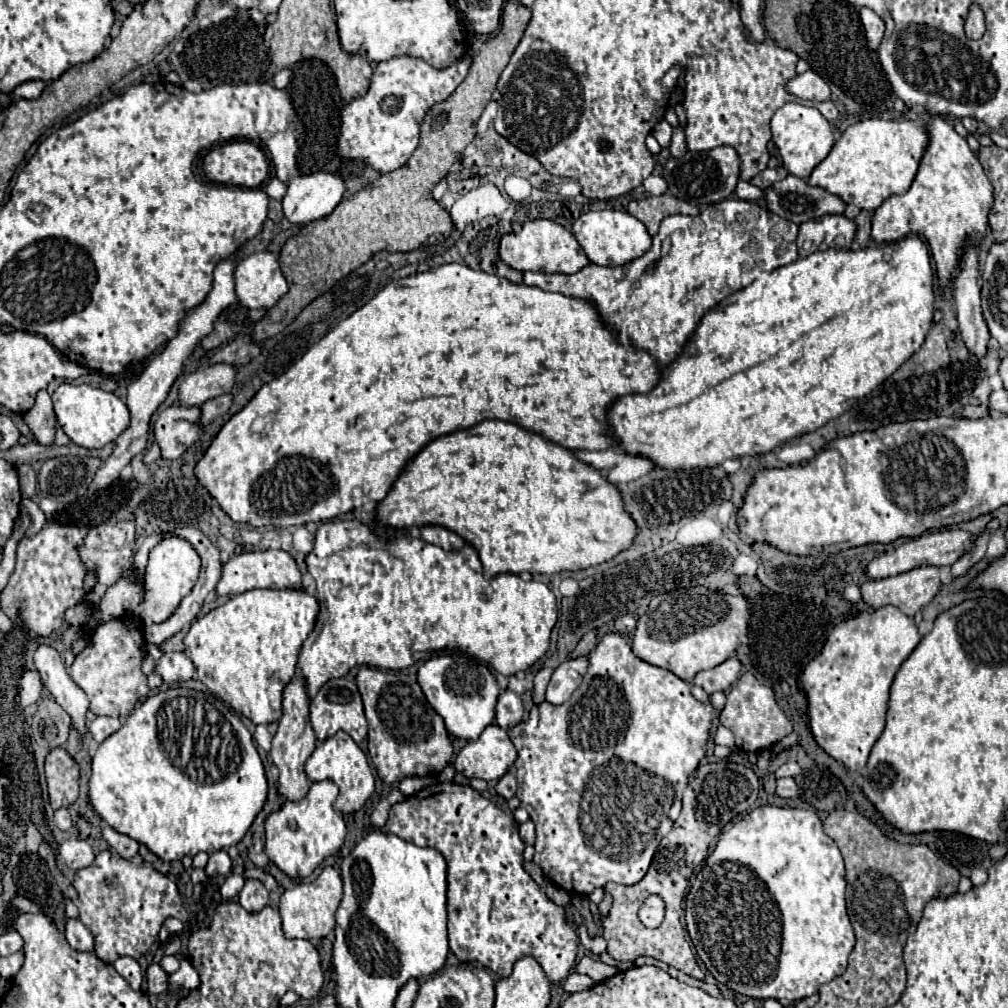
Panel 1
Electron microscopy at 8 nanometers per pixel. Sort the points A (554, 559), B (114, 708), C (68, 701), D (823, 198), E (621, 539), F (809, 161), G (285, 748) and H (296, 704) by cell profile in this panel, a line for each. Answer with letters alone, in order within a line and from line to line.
A E
B
C
D
F
G H

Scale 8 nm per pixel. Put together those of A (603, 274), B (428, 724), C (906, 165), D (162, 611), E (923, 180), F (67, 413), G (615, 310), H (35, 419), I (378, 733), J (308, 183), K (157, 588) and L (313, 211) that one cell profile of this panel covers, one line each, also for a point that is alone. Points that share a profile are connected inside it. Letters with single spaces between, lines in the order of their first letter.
A G
B I
C
D K
E
F
H
J L

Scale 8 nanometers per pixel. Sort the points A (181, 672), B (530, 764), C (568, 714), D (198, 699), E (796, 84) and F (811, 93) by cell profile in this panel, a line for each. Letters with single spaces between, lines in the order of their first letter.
A
B C
D
E F

